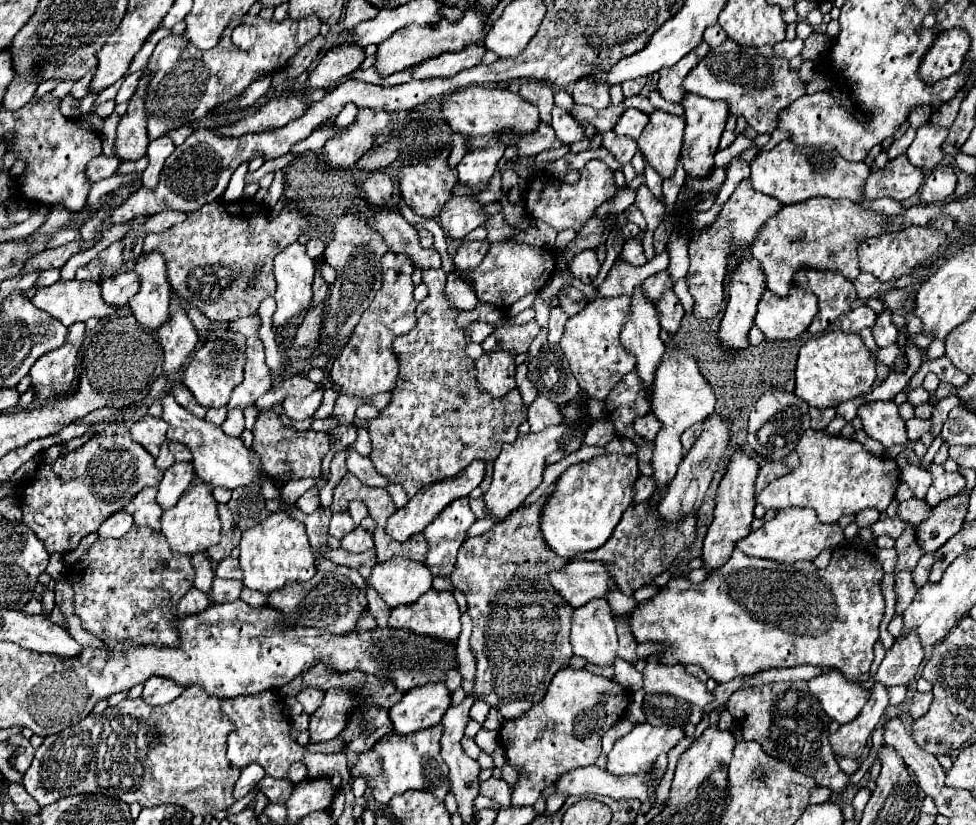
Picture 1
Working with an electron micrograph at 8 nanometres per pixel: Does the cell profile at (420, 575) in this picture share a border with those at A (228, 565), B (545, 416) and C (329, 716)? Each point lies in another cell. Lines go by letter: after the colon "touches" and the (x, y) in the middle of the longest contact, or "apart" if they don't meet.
A: apart
B: apart
C: apart

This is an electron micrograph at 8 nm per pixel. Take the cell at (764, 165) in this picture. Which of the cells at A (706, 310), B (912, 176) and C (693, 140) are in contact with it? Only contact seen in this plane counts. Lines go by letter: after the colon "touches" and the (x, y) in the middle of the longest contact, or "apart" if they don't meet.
A: touches (765, 192)
B: touches (864, 183)
C: apart

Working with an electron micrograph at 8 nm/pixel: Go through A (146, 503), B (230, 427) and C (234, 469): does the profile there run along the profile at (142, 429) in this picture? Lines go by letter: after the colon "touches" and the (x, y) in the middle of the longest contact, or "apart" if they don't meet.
A: apart
B: apart
C: touches (167, 426)

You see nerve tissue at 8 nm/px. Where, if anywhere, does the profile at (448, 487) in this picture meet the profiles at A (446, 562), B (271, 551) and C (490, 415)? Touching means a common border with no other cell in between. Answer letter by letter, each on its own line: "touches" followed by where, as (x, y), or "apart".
A: touches (442, 510)
B: apart
C: touches (451, 476)

